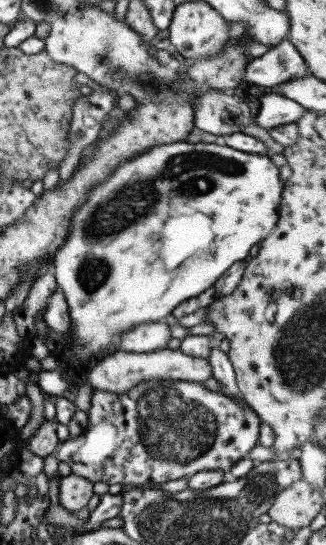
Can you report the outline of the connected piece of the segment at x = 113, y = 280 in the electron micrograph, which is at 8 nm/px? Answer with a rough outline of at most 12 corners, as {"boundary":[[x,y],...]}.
{"boundary":[[152,146],[52,255],[70,365],[271,232],[268,156]]}

